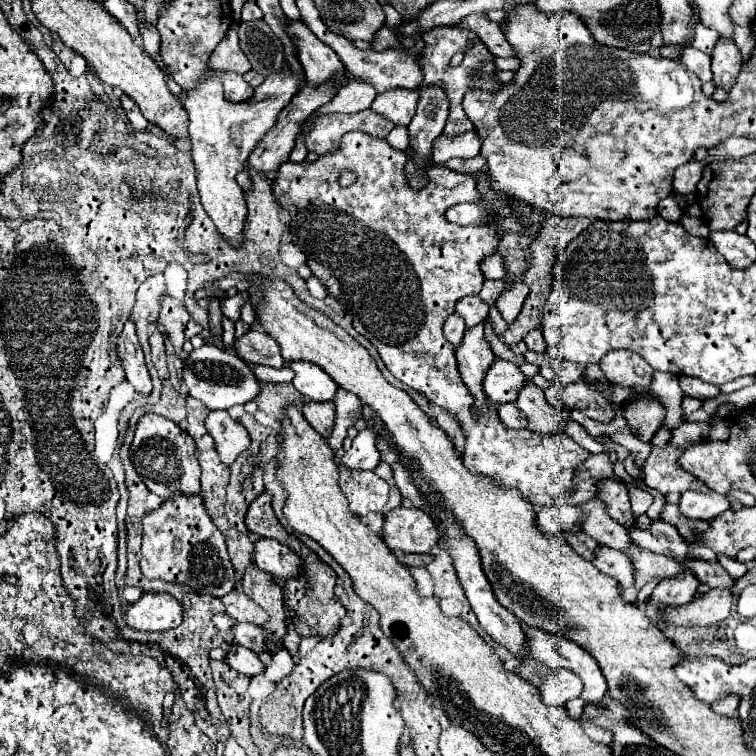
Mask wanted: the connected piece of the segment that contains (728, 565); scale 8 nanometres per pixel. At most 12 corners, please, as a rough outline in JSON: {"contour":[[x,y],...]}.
{"contour":[[716,553],[718,563],[738,579],[748,571],[726,553]]}

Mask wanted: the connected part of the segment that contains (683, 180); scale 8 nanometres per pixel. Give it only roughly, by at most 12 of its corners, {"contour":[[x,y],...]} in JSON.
{"contour":[[696,159],[678,167],[674,191],[696,195],[704,163]]}

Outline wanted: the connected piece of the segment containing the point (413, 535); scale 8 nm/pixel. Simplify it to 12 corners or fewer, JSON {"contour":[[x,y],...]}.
{"contour":[[396,507],[384,519],[390,551],[424,555],[440,533],[428,513]]}

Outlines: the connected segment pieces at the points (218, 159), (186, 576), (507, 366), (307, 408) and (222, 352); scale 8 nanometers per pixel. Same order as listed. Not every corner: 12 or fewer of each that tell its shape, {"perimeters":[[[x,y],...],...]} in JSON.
{"perimeters":[[[284,65],[246,103],[186,93],[202,207],[238,247],[236,173],[306,83]],[[200,495],[142,525],[146,579],[224,597],[236,573]],[[496,359],[484,377],[492,403],[514,403],[528,377]],[[304,403],[302,415],[328,439],[334,403]],[[202,345],[184,359],[188,395],[210,411],[260,391],[238,355]]]}

